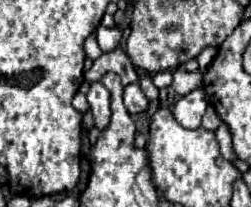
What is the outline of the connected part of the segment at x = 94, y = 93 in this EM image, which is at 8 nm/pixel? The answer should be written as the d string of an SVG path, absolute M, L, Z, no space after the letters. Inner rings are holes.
M100 81L90 85L88 103L90 103L90 111L94 115L96 127L100 131L104 131L108 127L108 121L110 121L110 95L108 95L108 89Z

